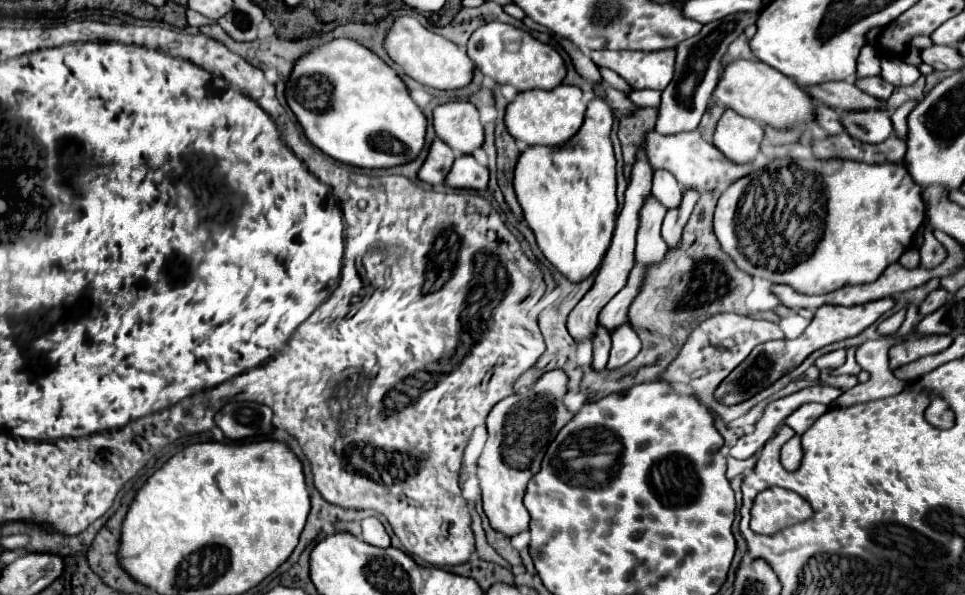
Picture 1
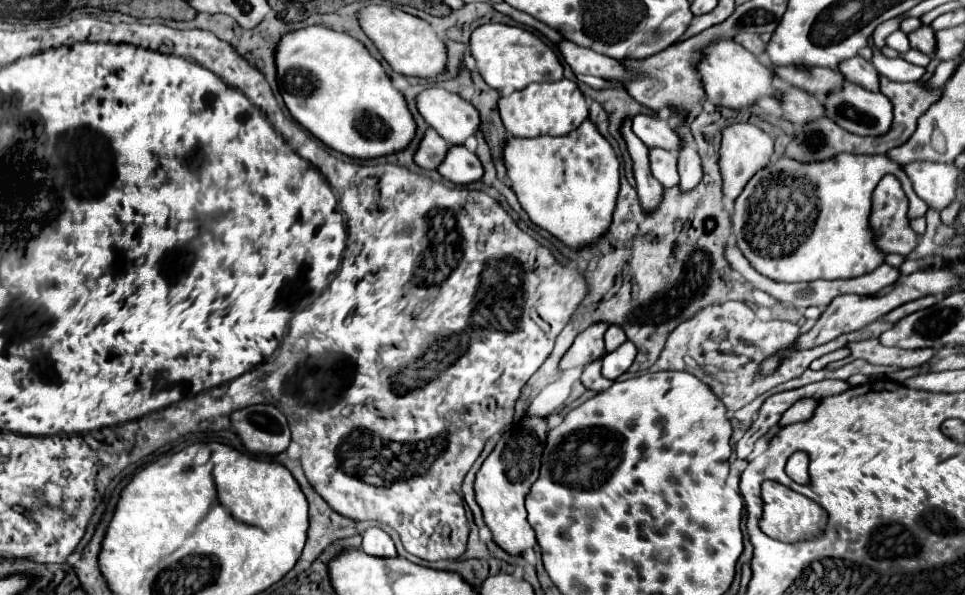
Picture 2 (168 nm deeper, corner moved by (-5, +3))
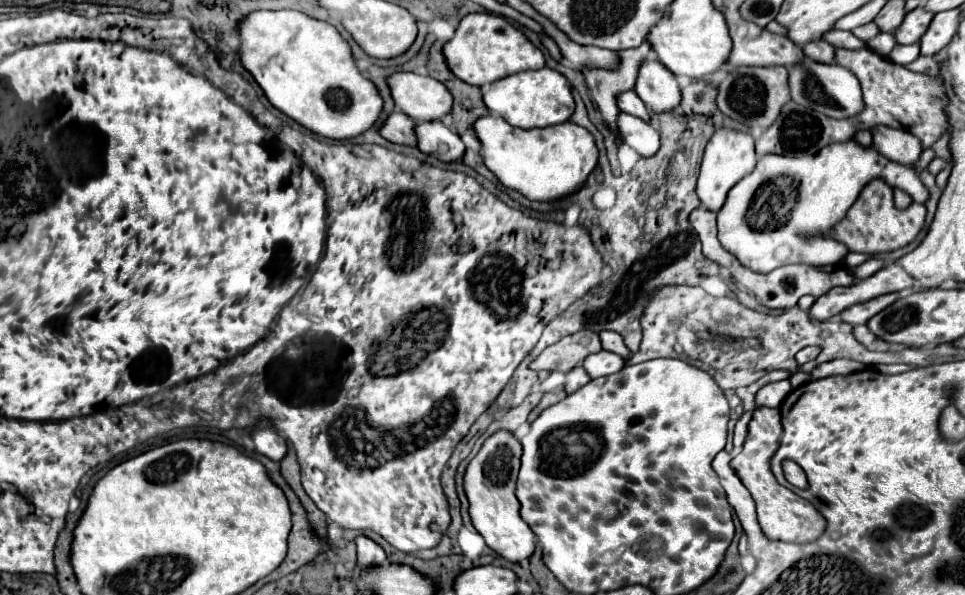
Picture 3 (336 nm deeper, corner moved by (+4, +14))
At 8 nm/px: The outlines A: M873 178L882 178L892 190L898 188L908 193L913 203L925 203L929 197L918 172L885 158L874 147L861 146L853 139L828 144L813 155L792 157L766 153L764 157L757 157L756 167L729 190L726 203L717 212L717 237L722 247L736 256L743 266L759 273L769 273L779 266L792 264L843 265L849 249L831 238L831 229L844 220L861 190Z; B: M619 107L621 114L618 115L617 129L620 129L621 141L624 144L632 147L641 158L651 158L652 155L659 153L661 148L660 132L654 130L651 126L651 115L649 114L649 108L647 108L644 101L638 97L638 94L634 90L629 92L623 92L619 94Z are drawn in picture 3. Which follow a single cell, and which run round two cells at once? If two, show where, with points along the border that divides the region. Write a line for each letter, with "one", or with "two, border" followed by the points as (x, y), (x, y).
A: one
B: two, border (621, 112), (634, 115), (649, 123)

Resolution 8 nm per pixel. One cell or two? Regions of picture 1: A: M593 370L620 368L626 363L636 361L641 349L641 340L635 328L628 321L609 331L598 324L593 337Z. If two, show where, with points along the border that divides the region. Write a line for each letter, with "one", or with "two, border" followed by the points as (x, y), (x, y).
A: two, border (611, 331), (610, 349), (607, 366)

